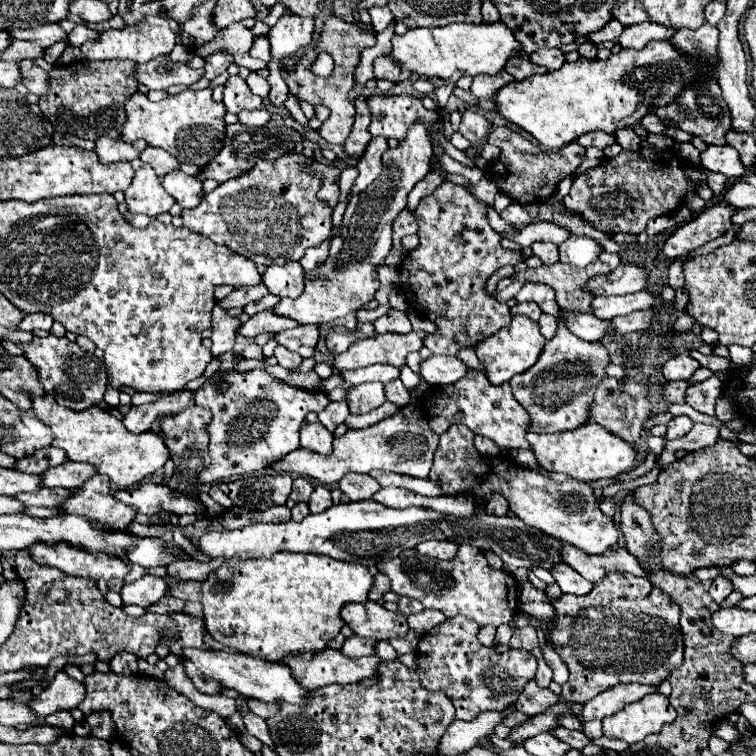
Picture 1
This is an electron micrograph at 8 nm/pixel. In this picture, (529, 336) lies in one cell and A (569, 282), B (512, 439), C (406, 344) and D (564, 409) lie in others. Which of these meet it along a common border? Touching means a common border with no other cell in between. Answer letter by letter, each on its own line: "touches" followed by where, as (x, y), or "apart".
A: apart
B: touches (490, 380)
C: apart
D: touches (532, 364)

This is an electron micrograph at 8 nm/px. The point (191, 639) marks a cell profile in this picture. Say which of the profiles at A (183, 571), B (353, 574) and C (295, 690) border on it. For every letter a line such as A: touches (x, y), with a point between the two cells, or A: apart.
A: apart
B: touches (204, 624)
C: touches (193, 646)

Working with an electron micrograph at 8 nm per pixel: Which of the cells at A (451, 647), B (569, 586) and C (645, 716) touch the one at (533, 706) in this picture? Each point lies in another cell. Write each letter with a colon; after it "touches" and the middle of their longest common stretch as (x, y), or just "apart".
A: touches (522, 690)
B: apart
C: apart

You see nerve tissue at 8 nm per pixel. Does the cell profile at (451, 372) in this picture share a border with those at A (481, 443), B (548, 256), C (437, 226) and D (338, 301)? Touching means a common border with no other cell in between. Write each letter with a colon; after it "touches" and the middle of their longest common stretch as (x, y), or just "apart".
A: apart
B: apart
C: touches (445, 355)
D: apart

